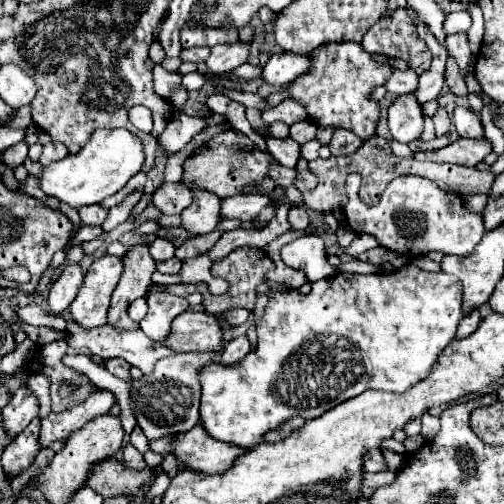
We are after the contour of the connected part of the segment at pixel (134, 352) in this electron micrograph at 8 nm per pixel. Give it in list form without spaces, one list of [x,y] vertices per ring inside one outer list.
[[[68,321],[66,323],[66,337],[64,341],[68,343],[72,353],[86,353],[86,355],[100,355],[100,357],[122,357],[126,359],[130,365],[138,367],[142,373],[150,373],[156,365],[158,359],[172,355],[172,349],[166,349],[164,345],[156,345],[154,341],[150,341],[140,329],[136,331],[116,331],[112,325],[102,325],[98,329],[82,329],[76,321]]]

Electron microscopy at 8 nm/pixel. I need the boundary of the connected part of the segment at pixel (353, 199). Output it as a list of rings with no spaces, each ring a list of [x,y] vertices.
[[[350,175],[346,181],[348,205],[344,207],[344,215],[352,231],[370,233],[378,239],[378,243],[398,255],[404,257],[422,257],[430,251],[442,251],[444,255],[468,255],[480,243],[486,229],[482,227],[482,213],[472,213],[466,209],[464,199],[456,193],[446,193],[434,181],[404,175],[396,177],[378,205],[364,205],[358,199],[360,177]]]

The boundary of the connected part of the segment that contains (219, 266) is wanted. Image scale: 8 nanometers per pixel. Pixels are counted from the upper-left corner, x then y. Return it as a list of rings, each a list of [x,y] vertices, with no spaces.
[[[240,247],[226,257],[214,261],[212,275],[224,277],[230,283],[228,293],[220,295],[220,311],[232,311],[244,307],[254,309],[256,285],[264,281],[264,273],[272,271],[272,259],[258,247]]]

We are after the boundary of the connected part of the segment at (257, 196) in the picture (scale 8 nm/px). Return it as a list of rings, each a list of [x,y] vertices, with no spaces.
[[[250,193],[250,195],[236,195],[230,199],[222,199],[222,209],[220,217],[224,219],[242,219],[242,221],[252,221],[258,217],[262,209],[270,205],[270,197],[262,193]]]

